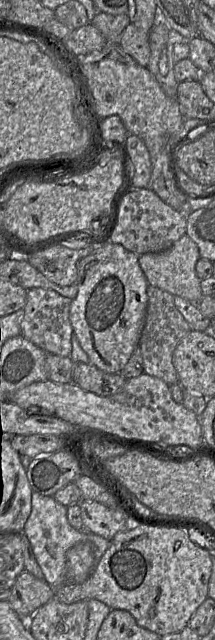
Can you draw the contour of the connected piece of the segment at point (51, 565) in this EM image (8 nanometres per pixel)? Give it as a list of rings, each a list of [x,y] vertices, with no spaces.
[[[33,491],[32,501],[31,501],[31,513],[30,513],[30,516],[29,516],[28,520],[26,521],[24,527],[23,527],[23,533],[26,534],[26,536],[29,538],[31,545],[32,545],[32,548],[33,548],[33,551],[34,551],[34,554],[36,556],[37,562],[38,562],[38,564],[39,564],[39,566],[42,569],[42,572],[44,574],[44,580],[52,587],[60,587],[60,586],[64,586],[64,584],[78,584],[78,583],[66,583],[66,553],[74,545],[76,545],[77,543],[80,543],[80,542],[92,542],[94,545],[94,557],[96,560],[96,565],[98,564],[101,557],[103,556],[103,554],[105,553],[105,551],[108,549],[108,547],[110,545],[109,540],[105,539],[102,536],[99,536],[97,534],[92,533],[90,530],[84,530],[84,529],[78,530],[78,529],[74,528],[68,521],[67,511],[68,511],[68,507],[60,504],[58,501],[56,501],[54,499],[53,496],[45,496],[45,495],[42,495],[38,492]]]

